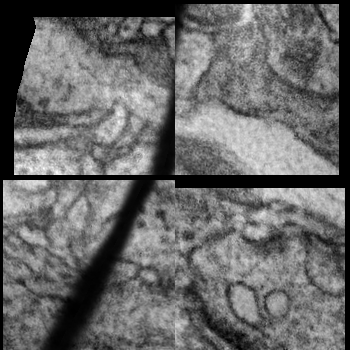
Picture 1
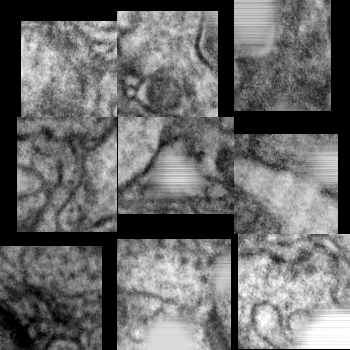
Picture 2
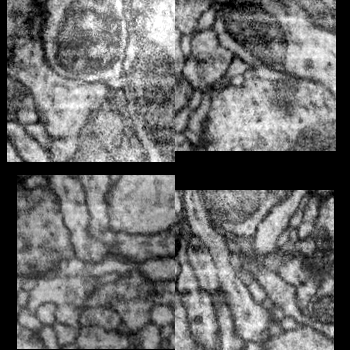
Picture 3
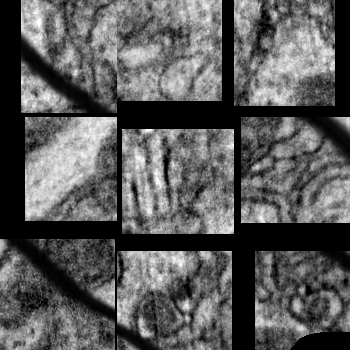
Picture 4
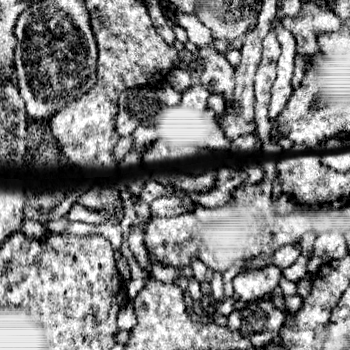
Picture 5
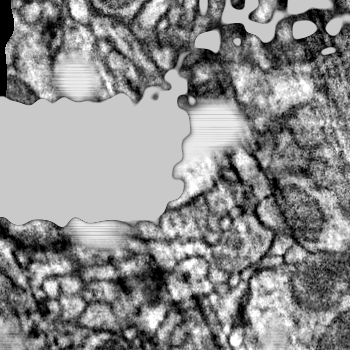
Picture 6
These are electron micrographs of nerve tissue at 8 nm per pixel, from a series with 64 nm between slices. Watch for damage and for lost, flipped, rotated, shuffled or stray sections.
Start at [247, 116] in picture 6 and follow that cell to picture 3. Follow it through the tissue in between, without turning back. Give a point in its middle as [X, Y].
[38, 131]

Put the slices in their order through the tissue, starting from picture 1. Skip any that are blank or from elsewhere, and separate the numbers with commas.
1, 2, 4, 5, 3, 6

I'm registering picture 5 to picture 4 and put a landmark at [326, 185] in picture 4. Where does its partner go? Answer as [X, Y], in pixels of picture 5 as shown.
[153, 223]

